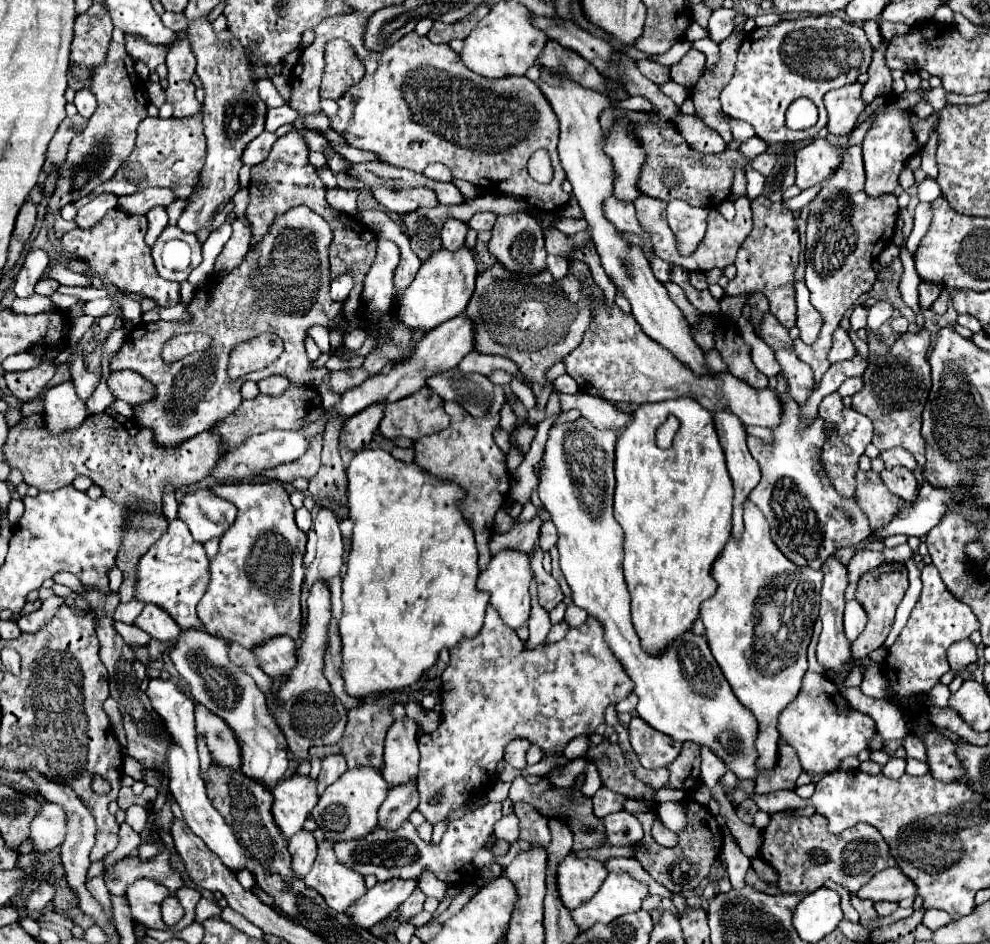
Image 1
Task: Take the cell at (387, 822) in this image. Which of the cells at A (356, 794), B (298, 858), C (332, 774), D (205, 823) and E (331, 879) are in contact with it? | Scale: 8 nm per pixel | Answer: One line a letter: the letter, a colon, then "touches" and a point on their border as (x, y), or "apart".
A: touches (379, 807)
B: apart
C: apart
D: apart
E: apart

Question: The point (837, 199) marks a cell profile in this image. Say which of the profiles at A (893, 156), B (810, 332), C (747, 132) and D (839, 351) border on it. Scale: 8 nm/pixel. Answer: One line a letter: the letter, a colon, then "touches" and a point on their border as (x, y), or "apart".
A: touches (863, 178)
B: touches (820, 315)
C: apart
D: touches (831, 345)

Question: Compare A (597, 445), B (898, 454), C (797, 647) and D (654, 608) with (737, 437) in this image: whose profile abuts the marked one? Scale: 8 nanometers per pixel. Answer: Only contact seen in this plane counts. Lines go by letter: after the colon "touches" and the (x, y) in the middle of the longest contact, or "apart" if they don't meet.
A: apart
B: apart
C: touches (743, 520)
D: touches (726, 469)

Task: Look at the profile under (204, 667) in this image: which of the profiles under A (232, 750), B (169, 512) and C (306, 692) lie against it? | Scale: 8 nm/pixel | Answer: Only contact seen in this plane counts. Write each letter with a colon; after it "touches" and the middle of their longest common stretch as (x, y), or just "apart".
A: touches (228, 727)
B: apart
C: touches (280, 730)

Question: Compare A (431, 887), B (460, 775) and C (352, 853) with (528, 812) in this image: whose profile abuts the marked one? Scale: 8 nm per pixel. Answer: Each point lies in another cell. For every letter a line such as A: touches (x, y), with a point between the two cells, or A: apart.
A: apart
B: apart
C: touches (527, 841)

